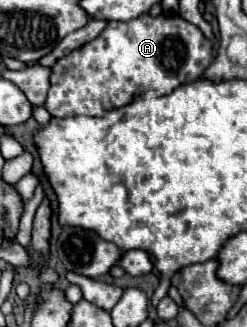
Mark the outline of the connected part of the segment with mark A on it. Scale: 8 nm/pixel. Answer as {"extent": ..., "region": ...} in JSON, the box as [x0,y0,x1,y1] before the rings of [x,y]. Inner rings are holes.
{"extent":[45,16,207,118],"region":[[[139,16],[129,22],[109,22],[105,32],[99,34],[93,42],[73,50],[69,56],[63,56],[55,62],[51,70],[51,88],[45,102],[45,108],[55,118],[73,118],[73,116],[103,116],[109,110],[121,108],[133,102],[137,96],[149,92],[153,96],[171,94],[175,88],[187,82],[195,82],[207,68],[207,40],[201,30],[183,20],[181,16]]]}

